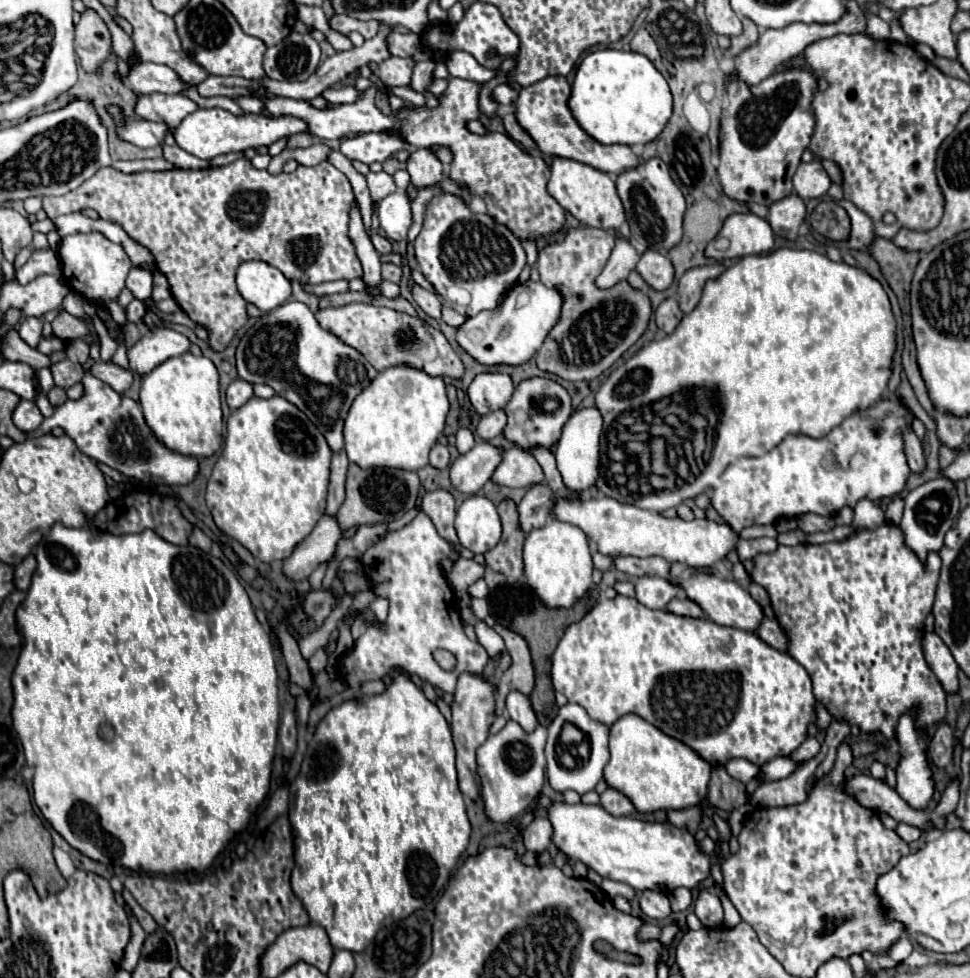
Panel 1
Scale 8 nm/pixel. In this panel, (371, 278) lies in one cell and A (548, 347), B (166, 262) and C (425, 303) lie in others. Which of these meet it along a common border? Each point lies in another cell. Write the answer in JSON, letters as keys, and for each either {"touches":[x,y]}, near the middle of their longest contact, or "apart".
{"A":"apart","B":{"touches":[352,243]},"C":"apart"}

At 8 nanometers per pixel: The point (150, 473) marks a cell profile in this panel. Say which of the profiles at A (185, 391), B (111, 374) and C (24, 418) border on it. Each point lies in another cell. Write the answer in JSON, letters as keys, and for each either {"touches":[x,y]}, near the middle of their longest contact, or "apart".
{"A":{"touches":[157,438]},"B":{"touches":[105,383]},"C":{"touches":[36,427]}}

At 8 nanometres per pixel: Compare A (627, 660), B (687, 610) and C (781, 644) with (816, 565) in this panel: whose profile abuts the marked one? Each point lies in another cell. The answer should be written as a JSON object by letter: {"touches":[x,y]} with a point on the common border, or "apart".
{"A":{"touches":[805,671]},"B":"apart","C":{"touches":[783,633]}}

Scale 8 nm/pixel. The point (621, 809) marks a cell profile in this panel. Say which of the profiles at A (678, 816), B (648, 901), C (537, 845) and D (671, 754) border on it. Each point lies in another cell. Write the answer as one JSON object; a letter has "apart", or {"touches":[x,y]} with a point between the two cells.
{"A":"apart","B":"apart","C":"apart","D":{"touches":[625,797]}}

